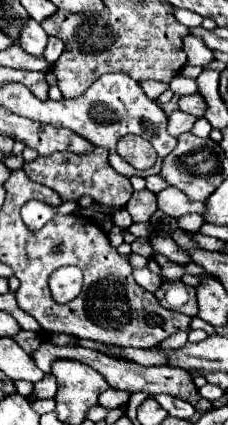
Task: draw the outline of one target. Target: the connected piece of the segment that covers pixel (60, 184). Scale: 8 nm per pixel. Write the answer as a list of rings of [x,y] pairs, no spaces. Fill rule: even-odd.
[[[95,148],[89,156],[79,156],[73,152],[55,152],[49,156],[39,156],[33,162],[25,162],[23,170],[33,182],[55,190],[63,202],[79,200],[81,196],[91,196],[93,200],[105,206],[125,206],[133,194],[129,178],[121,176],[119,172],[113,172],[109,164],[109,152],[105,152],[105,148]]]

